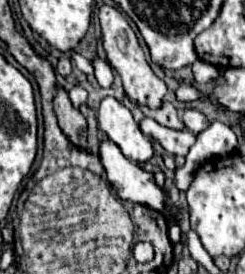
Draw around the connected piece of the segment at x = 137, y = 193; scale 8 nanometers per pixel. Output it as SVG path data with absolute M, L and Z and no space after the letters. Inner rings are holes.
M102 141L100 159L108 173L108 181L116 189L116 195L120 199L140 203L156 211L164 211L168 201L168 191L156 185L154 175L150 171L126 159L116 143Z

